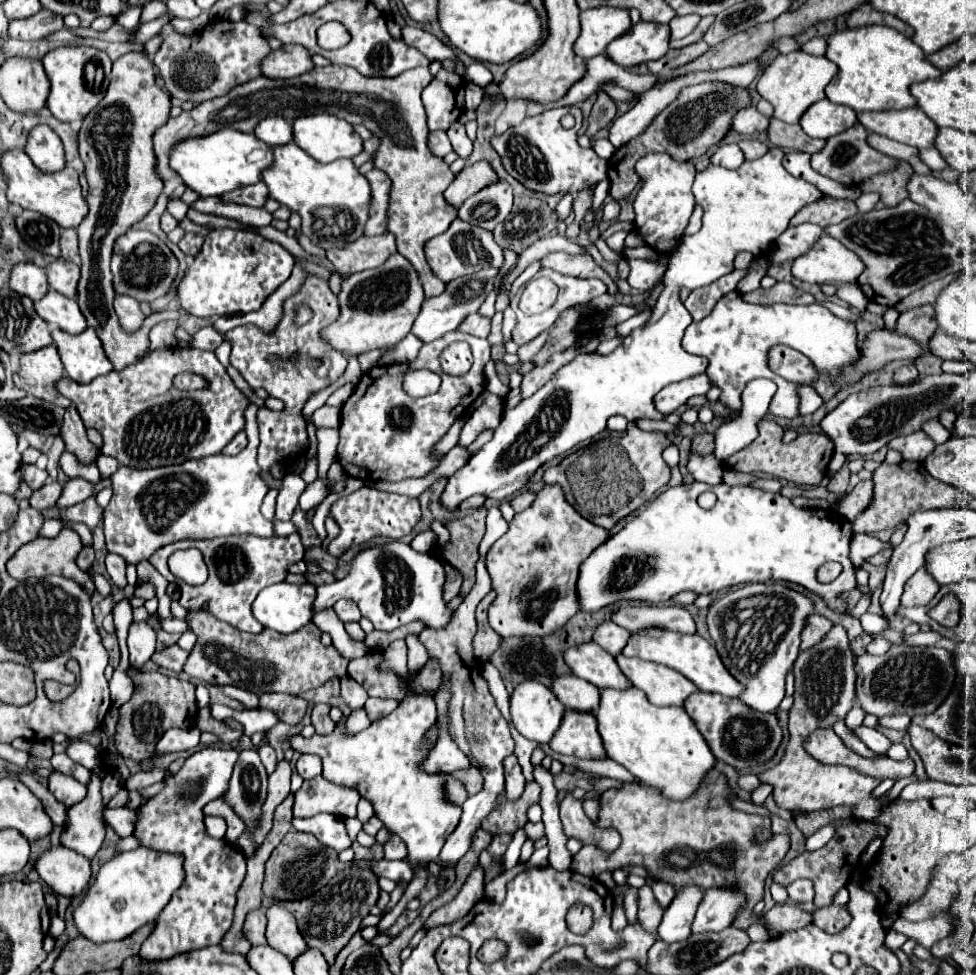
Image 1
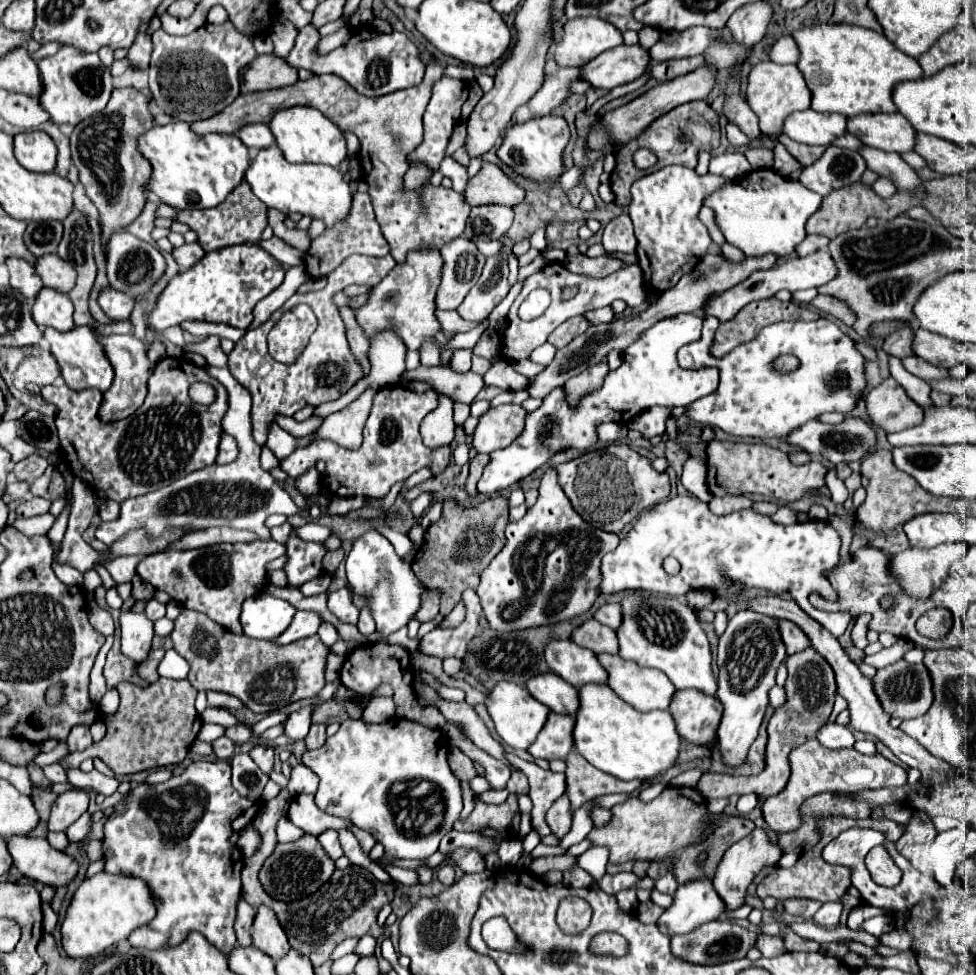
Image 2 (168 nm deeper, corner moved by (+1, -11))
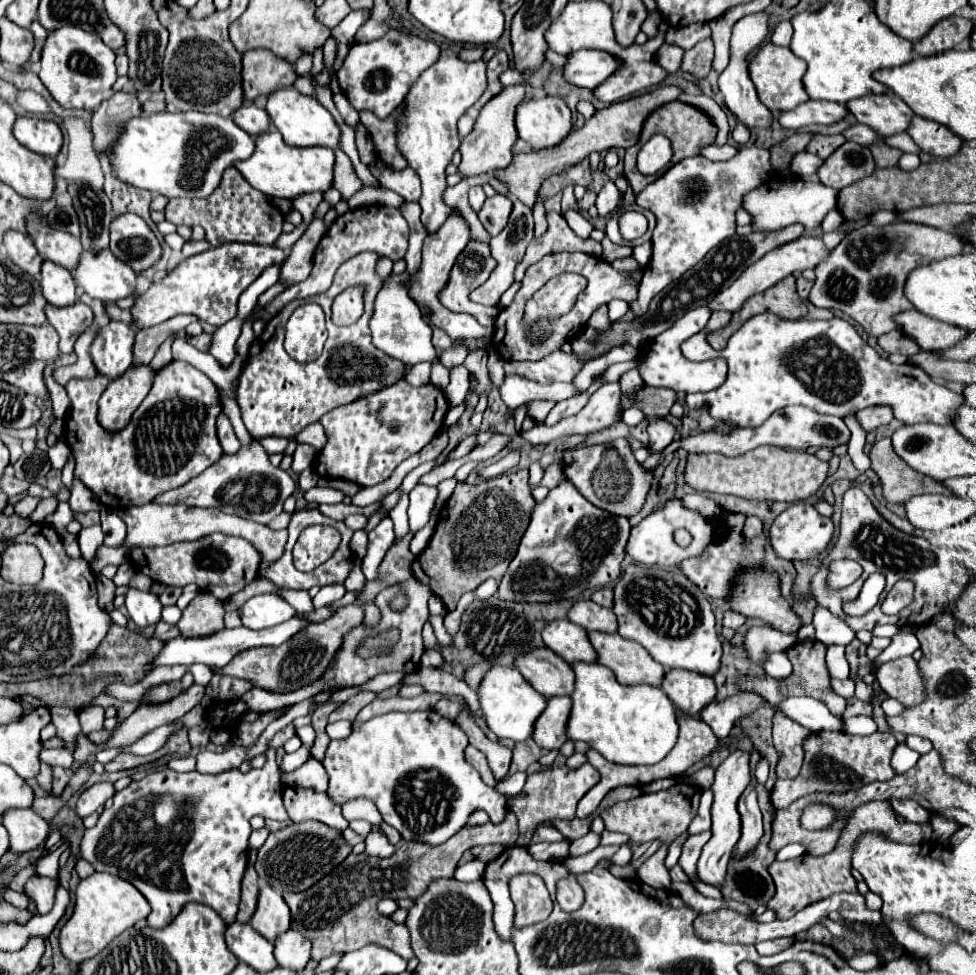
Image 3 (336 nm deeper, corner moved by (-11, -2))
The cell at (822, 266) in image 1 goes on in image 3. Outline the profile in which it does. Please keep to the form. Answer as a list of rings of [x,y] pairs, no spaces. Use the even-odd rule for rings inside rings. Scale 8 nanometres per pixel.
[[[800,236],[788,244],[782,244],[780,248],[774,248],[772,252],[768,252],[764,258],[760,258],[758,262],[754,262],[752,266],[748,266],[742,276],[732,282],[726,290],[718,292],[710,302],[708,302],[708,308],[712,312],[716,310],[728,310],[728,312],[736,312],[740,310],[740,306],[752,296],[752,294],[758,294],[758,292],[764,292],[768,290],[770,286],[774,286],[776,282],[780,282],[780,278],[786,278],[790,276],[792,272],[796,270],[806,270],[806,268],[814,268],[816,262],[820,262],[822,258],[828,256],[828,250],[824,248],[824,242],[818,238],[818,236]]]

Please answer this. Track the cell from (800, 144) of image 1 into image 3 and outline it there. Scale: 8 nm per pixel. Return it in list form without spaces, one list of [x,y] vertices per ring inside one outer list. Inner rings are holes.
[[[816,134],[812,138],[812,142],[806,146],[806,150],[810,154],[816,154],[818,158],[826,160],[836,148],[840,148],[842,144],[846,142],[846,138],[842,134],[836,134],[836,136],[824,136],[824,134]]]

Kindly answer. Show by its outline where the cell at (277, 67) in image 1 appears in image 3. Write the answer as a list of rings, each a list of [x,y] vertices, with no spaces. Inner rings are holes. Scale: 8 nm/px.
[[[248,50],[242,54],[242,90],[244,100],[254,102],[258,96],[268,96],[278,88],[296,82],[294,66],[282,58],[274,58],[268,50]]]

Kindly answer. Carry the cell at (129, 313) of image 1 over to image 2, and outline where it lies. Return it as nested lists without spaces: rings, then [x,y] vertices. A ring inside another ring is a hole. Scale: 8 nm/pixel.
[[[108,287],[108,289],[102,289],[98,303],[112,321],[128,321],[136,301],[130,295],[124,295],[122,291],[114,291]]]

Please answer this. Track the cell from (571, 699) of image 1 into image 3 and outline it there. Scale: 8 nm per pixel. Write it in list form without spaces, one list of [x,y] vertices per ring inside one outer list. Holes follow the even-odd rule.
[[[534,648],[514,658],[514,668],[544,696],[570,696],[574,674],[566,660],[550,648]]]

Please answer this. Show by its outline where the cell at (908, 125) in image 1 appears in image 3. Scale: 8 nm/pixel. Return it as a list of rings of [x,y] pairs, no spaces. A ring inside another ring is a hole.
[[[892,92],[854,98],[846,104],[846,108],[856,116],[856,122],[870,126],[884,138],[906,132],[914,116],[914,112]]]

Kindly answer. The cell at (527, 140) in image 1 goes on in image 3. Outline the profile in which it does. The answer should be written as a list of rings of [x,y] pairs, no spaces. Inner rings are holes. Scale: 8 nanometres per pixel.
[[[544,96],[540,100],[524,100],[516,108],[516,130],[522,140],[534,148],[556,146],[570,130],[570,108],[560,98]]]

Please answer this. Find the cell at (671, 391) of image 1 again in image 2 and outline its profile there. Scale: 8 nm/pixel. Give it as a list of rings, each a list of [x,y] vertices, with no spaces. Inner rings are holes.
[[[650,407],[648,411],[642,411],[632,425],[628,425],[630,429],[636,427],[636,431],[642,433],[644,439],[652,439],[654,435],[662,435],[666,431],[666,421],[672,415],[672,407]]]

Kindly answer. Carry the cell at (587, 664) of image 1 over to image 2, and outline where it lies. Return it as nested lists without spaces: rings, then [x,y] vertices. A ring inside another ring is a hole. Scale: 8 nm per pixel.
[[[550,641],[546,647],[546,663],[574,687],[586,683],[608,685],[608,671],[598,663],[598,657],[584,647],[578,647],[574,641]]]

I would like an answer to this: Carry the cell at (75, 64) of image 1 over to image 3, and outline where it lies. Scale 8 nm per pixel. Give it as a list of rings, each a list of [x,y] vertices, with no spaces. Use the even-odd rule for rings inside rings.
[[[62,26],[58,30],[48,32],[46,44],[42,48],[40,58],[40,80],[52,94],[52,98],[62,108],[82,108],[82,110],[94,110],[100,106],[102,100],[106,100],[112,94],[112,84],[116,82],[116,66],[114,66],[114,52],[104,46],[96,34],[88,34],[76,26]],[[74,54],[80,54],[80,62],[76,68],[72,68],[70,58]]]

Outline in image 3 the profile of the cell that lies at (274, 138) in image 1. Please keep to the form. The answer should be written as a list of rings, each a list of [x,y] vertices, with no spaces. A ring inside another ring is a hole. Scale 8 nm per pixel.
[[[244,102],[236,112],[234,112],[234,122],[246,130],[250,136],[260,136],[264,130],[270,130],[270,118],[266,110],[258,108],[254,102]]]

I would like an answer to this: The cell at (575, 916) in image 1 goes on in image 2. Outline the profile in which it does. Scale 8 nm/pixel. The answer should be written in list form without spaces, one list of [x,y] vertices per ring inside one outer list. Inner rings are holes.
[[[566,897],[558,907],[556,923],[566,935],[578,935],[590,925],[590,915],[592,915],[592,909],[584,899]]]

